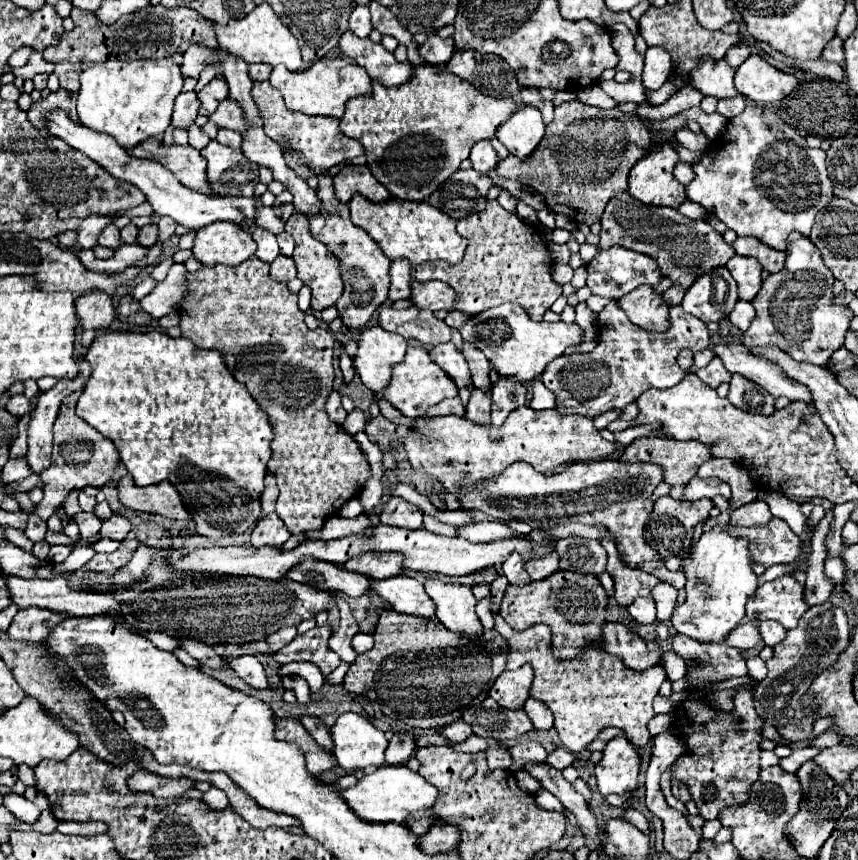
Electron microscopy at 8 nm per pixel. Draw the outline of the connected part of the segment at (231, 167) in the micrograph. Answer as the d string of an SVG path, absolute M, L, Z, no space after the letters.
M212 140L202 148L202 156L208 162L206 176L212 192L220 196L254 196L252 190L258 184L258 164L252 164L240 150Z

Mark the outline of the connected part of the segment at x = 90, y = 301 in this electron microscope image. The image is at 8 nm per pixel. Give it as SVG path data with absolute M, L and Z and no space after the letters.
M92 290L76 298L76 312L82 328L98 330L108 328L114 320L114 304L102 290Z

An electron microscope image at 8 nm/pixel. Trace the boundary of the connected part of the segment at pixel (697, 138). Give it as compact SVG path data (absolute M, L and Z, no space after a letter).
M682 128L682 132L676 132L676 140L688 150L704 150L708 144L708 138L704 134L694 134L688 128Z

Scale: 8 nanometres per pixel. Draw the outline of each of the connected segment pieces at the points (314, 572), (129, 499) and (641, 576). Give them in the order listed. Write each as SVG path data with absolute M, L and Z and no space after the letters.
M302 558L296 566L292 566L290 572L286 572L286 578L304 582L320 590L344 592L348 596L362 596L368 592L366 576L350 572L340 564L330 564L316 558Z
M126 474L118 482L118 496L120 502L130 510L154 512L172 520L192 520L192 514L180 500L176 486L170 484L168 480L142 488L136 486L130 474Z
M610 536L600 538L600 544L604 544L608 552L608 574L614 580L614 598L620 606L630 606L636 598L640 596L650 596L652 588L660 582L654 574L642 572L642 570L632 570L624 566L618 558L616 544Z

